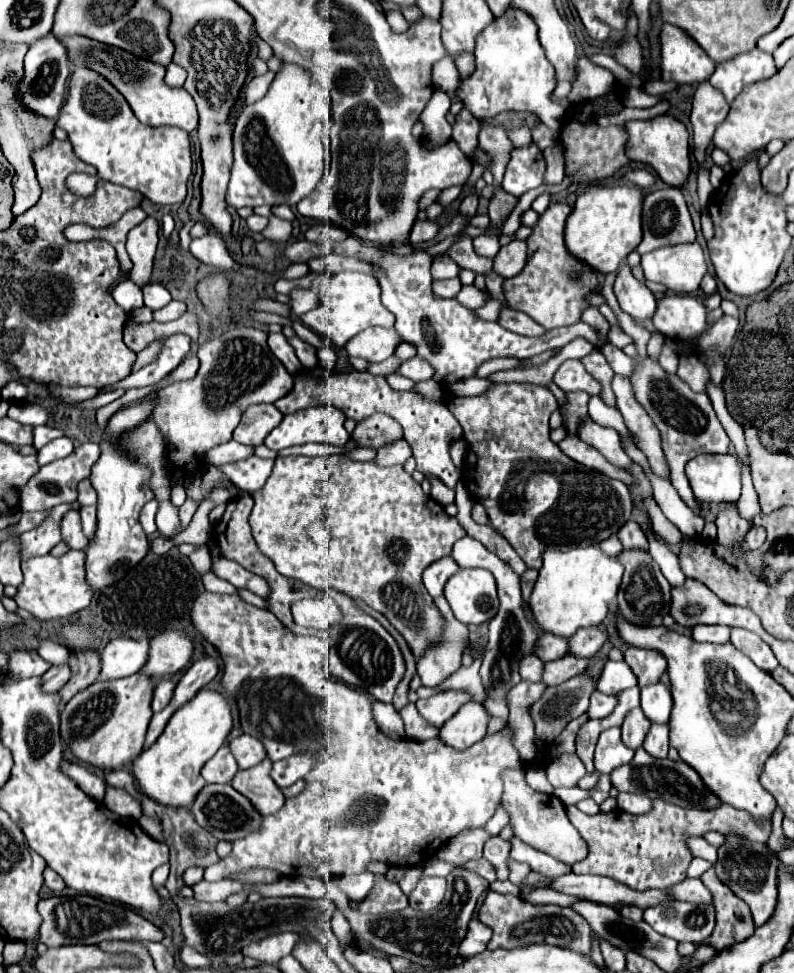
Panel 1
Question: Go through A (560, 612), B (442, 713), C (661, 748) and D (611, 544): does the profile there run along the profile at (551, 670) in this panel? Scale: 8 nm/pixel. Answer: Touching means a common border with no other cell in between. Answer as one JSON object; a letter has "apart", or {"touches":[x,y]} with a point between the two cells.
{"A":"apart","B":"apart","C":"apart","D":"apart"}

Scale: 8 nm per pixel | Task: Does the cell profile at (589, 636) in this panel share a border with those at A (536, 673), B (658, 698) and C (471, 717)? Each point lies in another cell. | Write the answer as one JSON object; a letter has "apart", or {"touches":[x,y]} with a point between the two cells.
{"A":"apart","B":"apart","C":"apart"}

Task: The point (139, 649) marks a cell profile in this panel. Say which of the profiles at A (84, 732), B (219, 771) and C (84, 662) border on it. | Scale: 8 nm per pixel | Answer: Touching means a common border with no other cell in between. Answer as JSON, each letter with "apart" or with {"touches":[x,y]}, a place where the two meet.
{"A":{"touches":[119,678]},"B":"apart","C":{"touches":[99,668]}}

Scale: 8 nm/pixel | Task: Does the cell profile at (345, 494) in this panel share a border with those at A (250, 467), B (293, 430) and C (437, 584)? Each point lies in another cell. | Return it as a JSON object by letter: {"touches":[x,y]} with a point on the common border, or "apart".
{"A":{"touches":[266,479]},"B":{"touches":[315,442]},"C":{"touches":[422,573]}}

